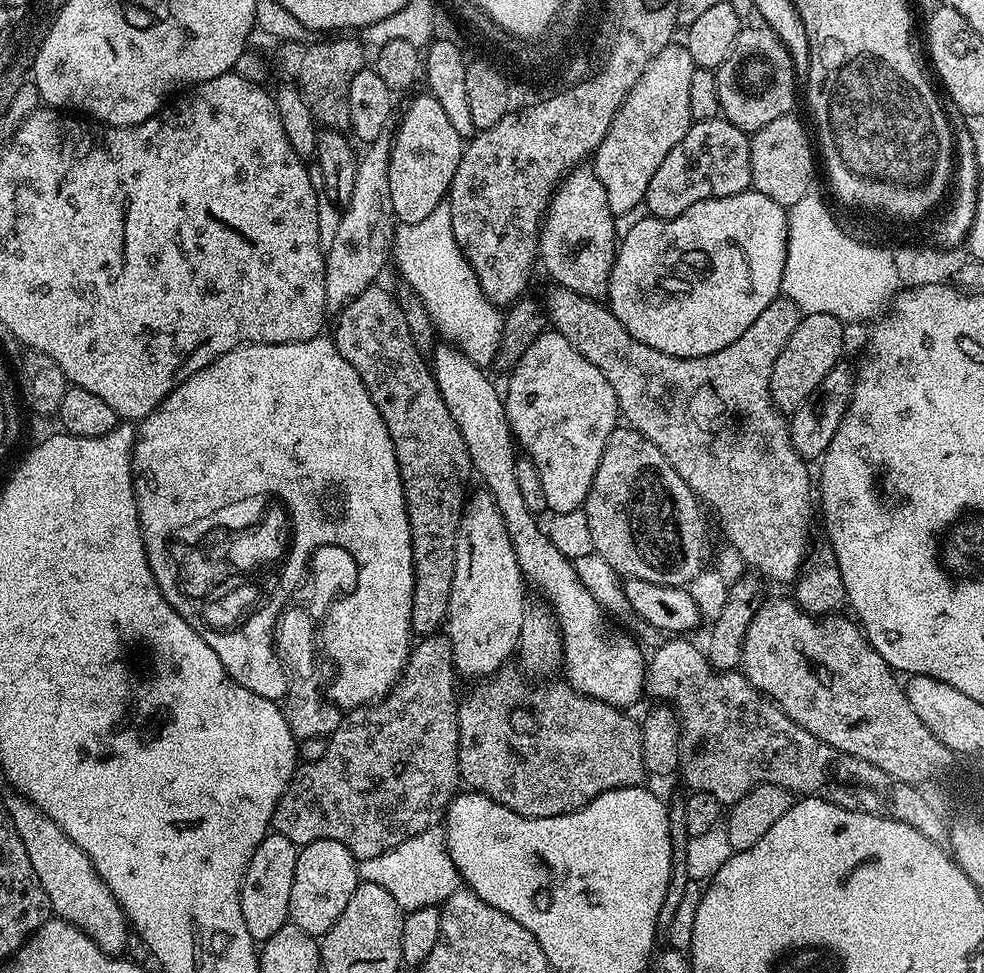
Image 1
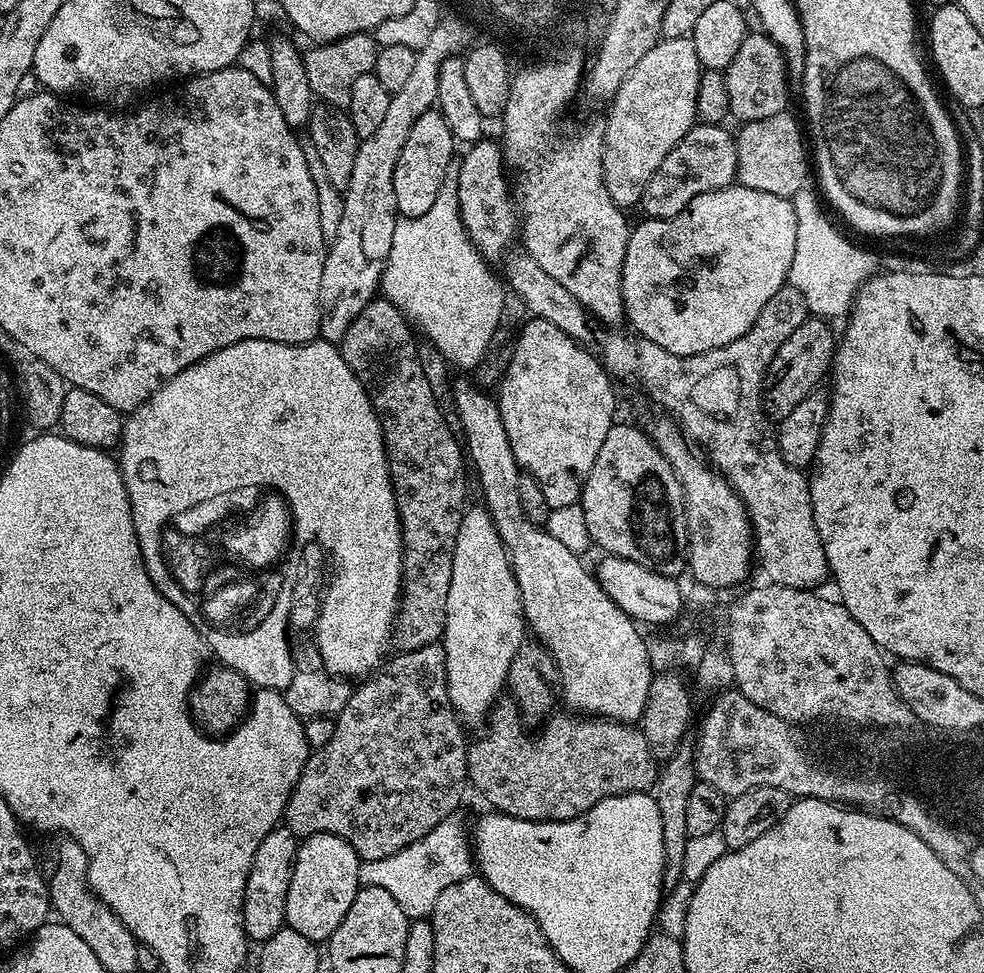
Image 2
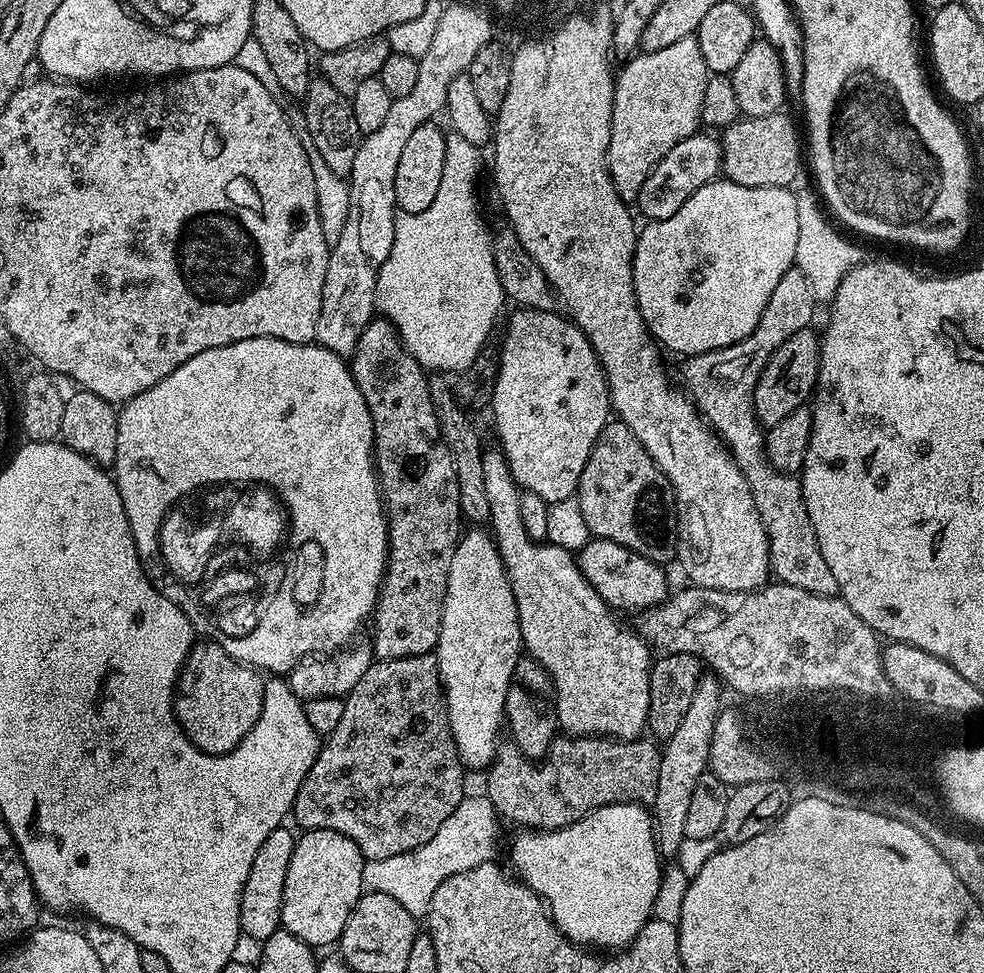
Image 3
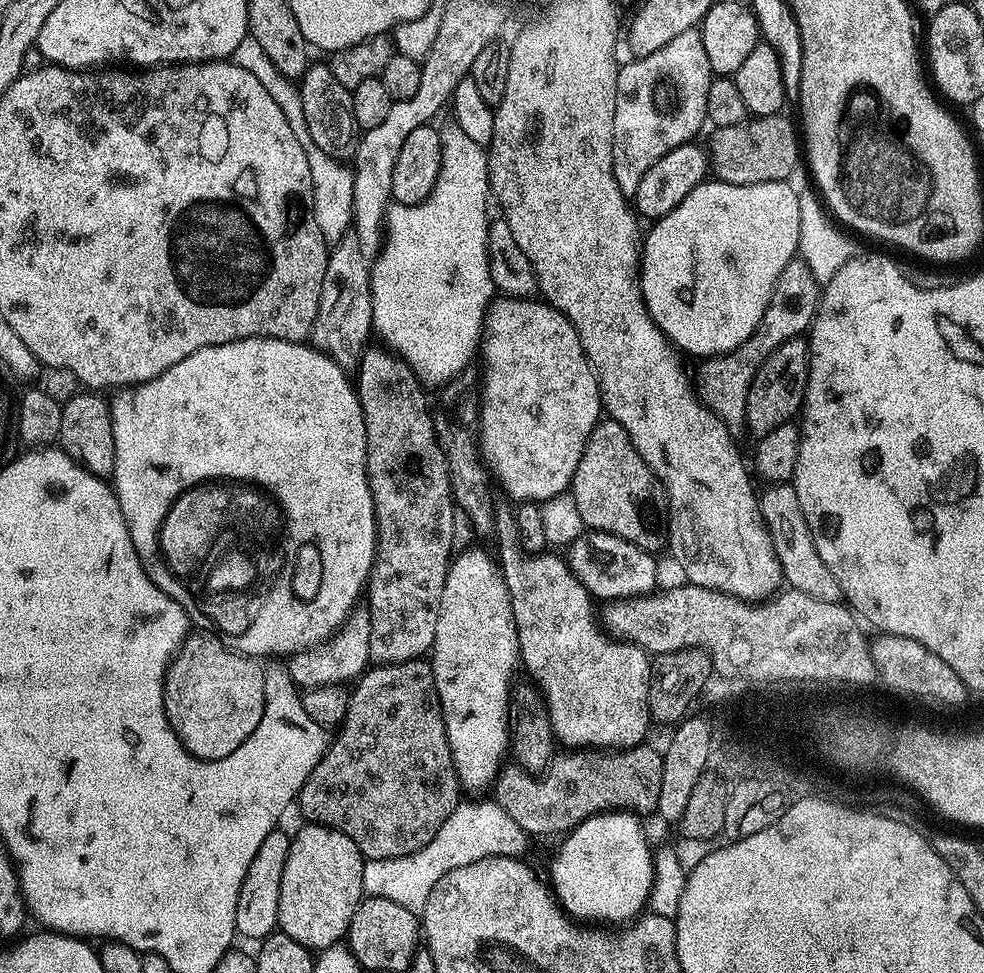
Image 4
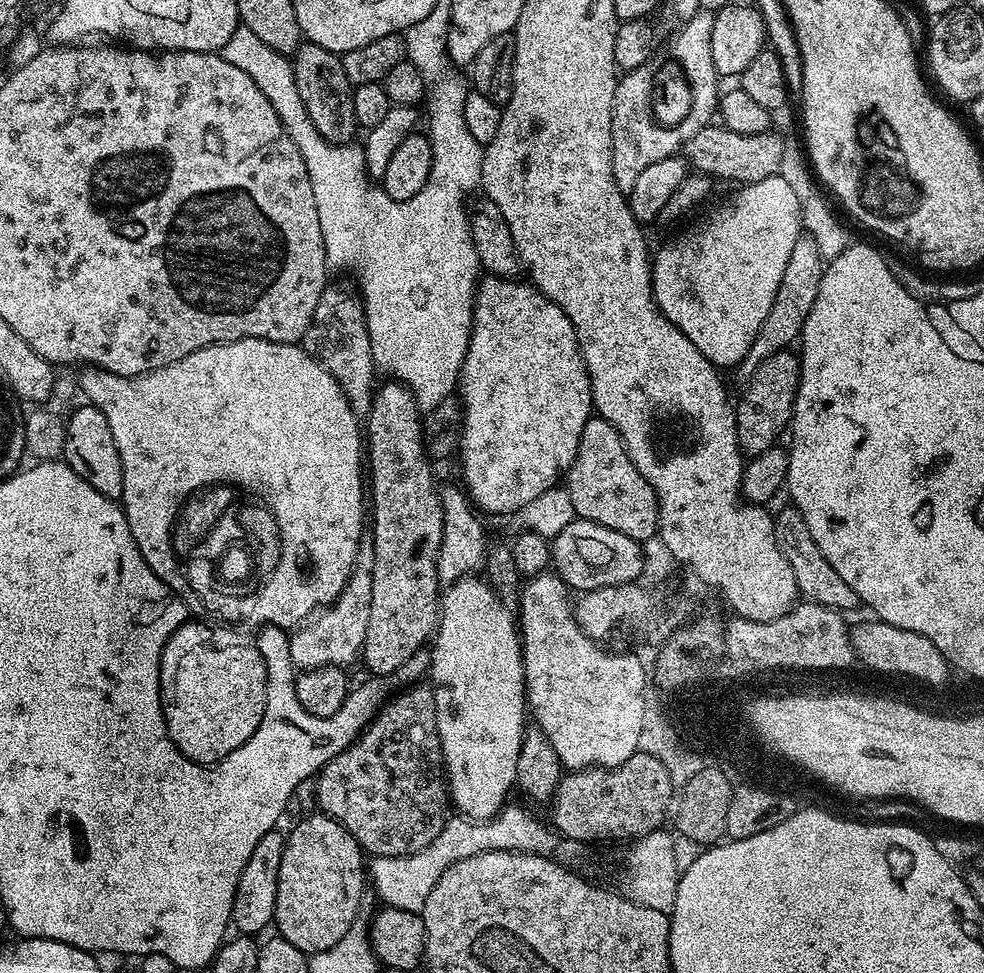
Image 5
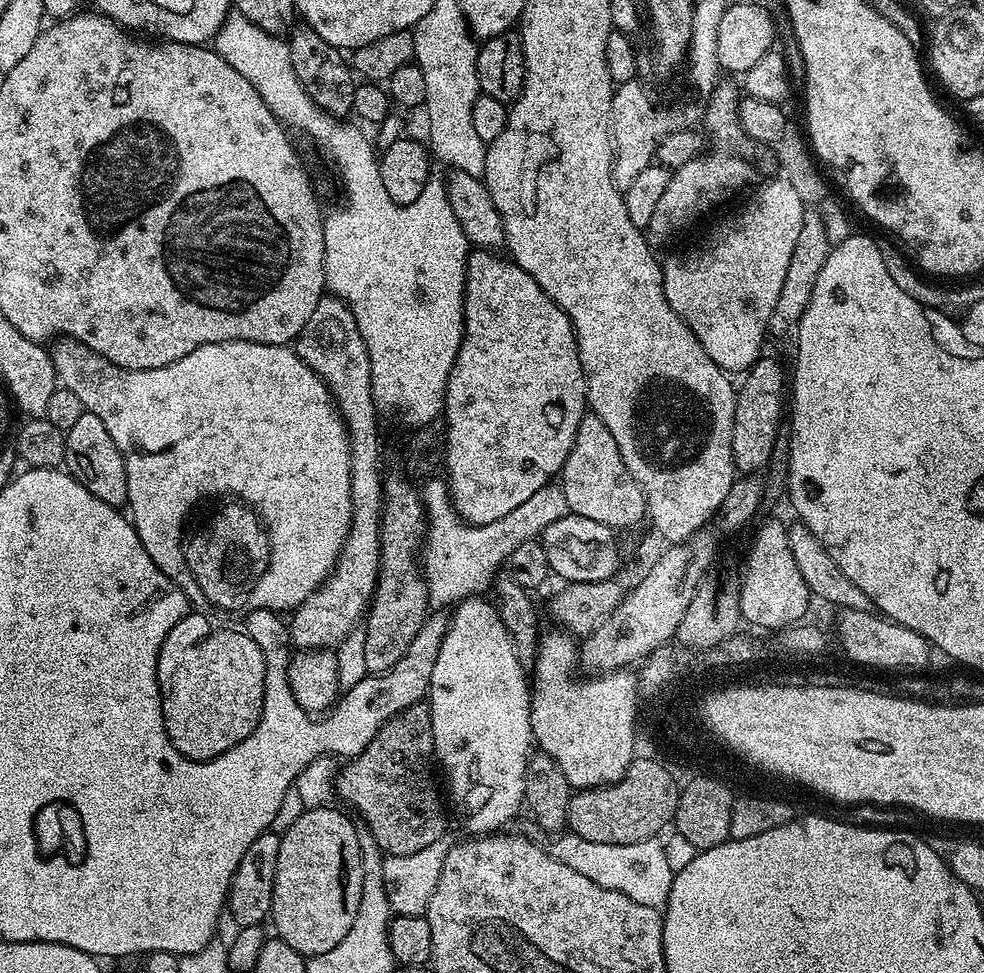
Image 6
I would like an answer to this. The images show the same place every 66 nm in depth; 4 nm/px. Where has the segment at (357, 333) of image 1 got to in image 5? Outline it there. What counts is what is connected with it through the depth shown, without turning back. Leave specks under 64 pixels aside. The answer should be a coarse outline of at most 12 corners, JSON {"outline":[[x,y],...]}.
{"outline":[[411,390],[366,413],[374,550],[362,664],[433,639],[446,505]]}

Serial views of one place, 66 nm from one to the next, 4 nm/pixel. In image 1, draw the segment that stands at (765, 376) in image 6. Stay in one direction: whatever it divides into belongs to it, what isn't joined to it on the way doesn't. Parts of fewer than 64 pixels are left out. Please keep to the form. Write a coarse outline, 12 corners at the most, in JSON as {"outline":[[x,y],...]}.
{"outline":[[801,315],[770,374],[791,414],[841,363],[846,324]]}

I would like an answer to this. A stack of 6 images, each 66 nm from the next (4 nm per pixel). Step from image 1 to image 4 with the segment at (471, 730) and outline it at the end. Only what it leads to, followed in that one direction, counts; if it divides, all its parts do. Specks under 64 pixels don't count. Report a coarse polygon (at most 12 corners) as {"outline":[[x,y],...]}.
{"outline":[[661,749],[572,750],[505,767],[497,804],[529,837],[655,813]]}

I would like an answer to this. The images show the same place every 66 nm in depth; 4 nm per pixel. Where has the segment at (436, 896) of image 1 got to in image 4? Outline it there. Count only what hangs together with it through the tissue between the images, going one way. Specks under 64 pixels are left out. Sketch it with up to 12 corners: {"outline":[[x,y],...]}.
{"outline":[[465,799],[414,854],[365,860],[365,897],[423,913],[450,870],[523,857],[495,799]]}

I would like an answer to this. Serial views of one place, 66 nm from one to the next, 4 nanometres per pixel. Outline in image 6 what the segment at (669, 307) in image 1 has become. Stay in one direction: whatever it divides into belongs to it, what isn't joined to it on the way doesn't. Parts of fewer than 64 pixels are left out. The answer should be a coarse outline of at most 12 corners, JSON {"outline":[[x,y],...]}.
{"outline":[[777,178],[713,244],[666,302],[729,374],[765,351],[806,203]]}

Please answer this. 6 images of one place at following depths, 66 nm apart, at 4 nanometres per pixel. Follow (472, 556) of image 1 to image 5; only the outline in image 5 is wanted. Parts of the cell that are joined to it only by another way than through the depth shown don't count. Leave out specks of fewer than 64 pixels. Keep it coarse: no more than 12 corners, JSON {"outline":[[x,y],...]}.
{"outline":[[443,593],[430,684],[450,800],[489,820],[526,731],[513,613]]}

